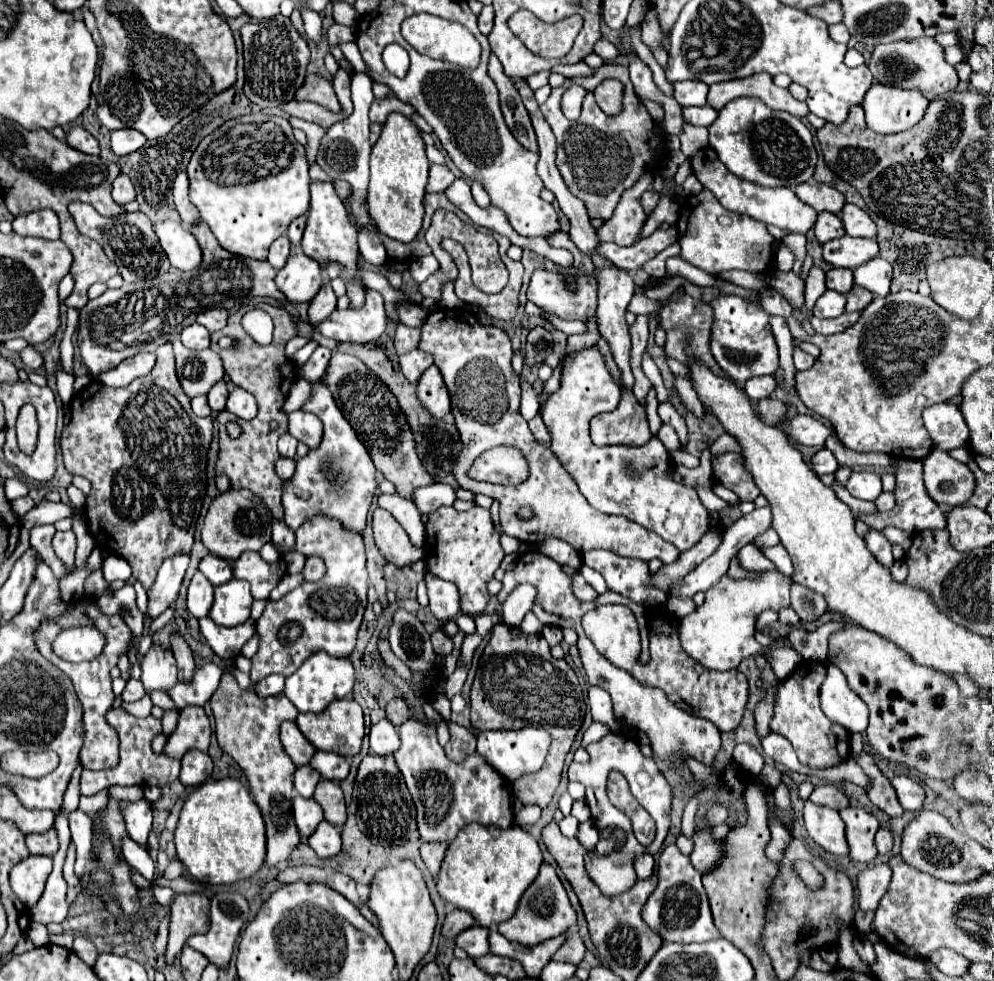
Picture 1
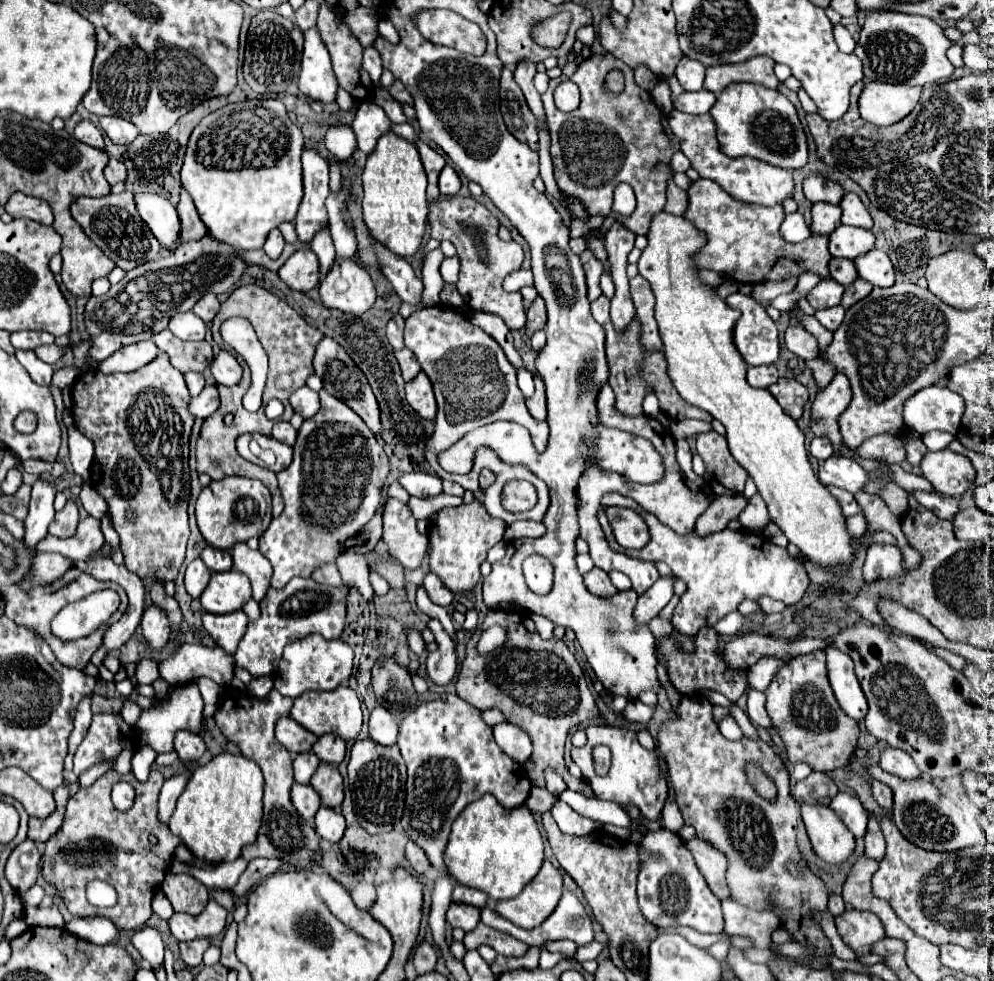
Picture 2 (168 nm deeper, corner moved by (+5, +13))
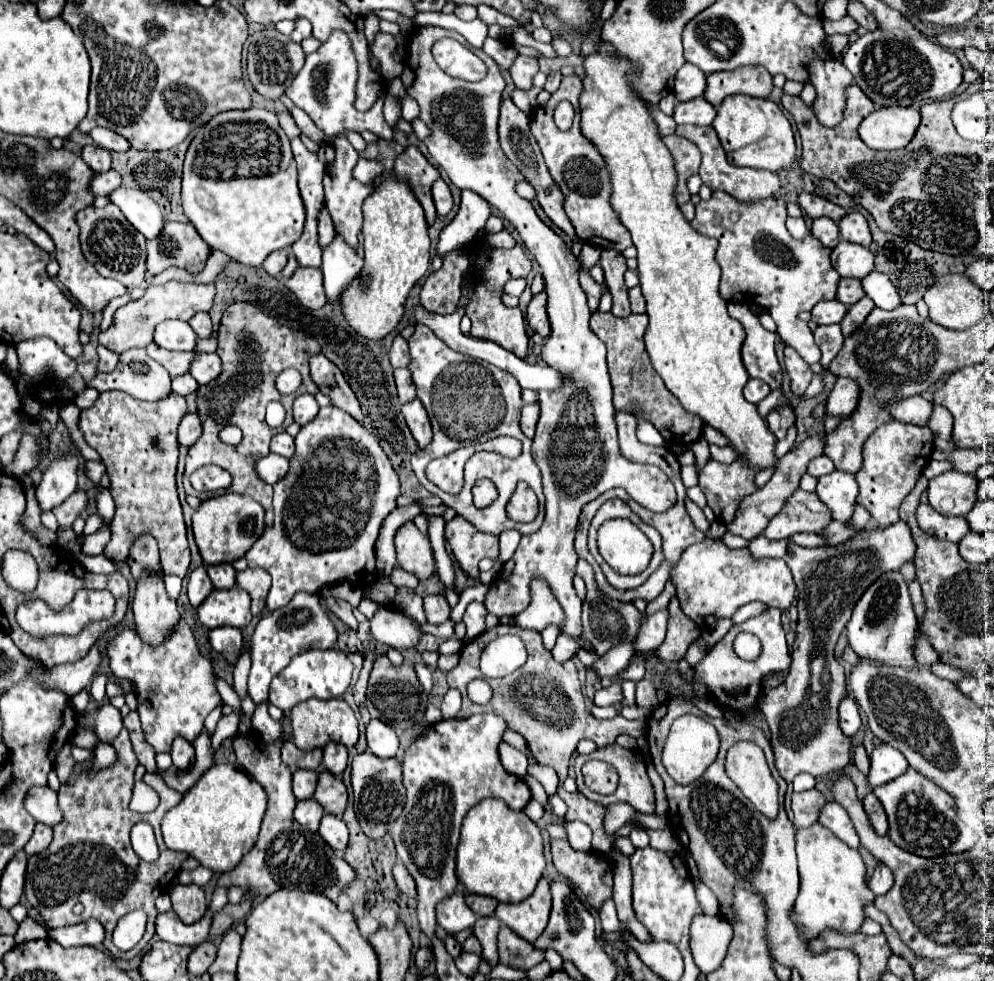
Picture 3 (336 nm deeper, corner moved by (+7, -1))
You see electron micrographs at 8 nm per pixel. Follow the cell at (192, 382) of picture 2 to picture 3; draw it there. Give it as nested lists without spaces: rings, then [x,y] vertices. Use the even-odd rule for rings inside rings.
[[[187,374],[187,376],[179,376],[179,378],[173,380],[173,390],[175,390],[177,394],[187,396],[187,394],[197,392],[197,388],[199,388],[199,384],[195,382],[195,378],[193,378],[191,374]]]

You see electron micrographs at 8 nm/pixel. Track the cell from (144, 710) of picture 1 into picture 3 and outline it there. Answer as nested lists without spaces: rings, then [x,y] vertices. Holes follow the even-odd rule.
[[[125,728],[115,738],[113,746],[119,754],[117,764],[97,772],[97,776],[91,780],[87,778],[87,772],[83,772],[75,778],[73,784],[61,786],[59,808],[63,810],[63,820],[53,826],[53,842],[49,844],[49,848],[29,858],[25,896],[29,904],[39,910],[47,928],[79,924],[87,918],[97,918],[105,926],[105,948],[115,958],[131,960],[155,936],[155,900],[175,884],[181,862],[187,858],[187,854],[169,850],[161,838],[161,820],[167,810],[181,802],[181,794],[169,788],[165,780],[161,780],[161,776],[143,776],[143,782],[159,794],[159,806],[147,814],[131,812],[127,806],[133,794],[133,774],[139,762],[135,758],[129,732]],[[141,820],[147,820],[155,830],[161,850],[161,856],[155,862],[143,862],[133,852],[133,848],[129,848],[129,830]],[[77,902],[85,906],[83,914],[73,914],[73,906]],[[133,910],[145,910],[149,920],[143,940],[135,948],[123,952],[111,942],[111,934],[117,922]]]

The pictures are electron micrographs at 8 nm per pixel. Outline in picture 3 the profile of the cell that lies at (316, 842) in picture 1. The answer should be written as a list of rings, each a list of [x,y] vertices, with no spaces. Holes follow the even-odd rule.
[[[325,814],[323,820],[321,820],[321,826],[319,826],[319,834],[333,850],[339,850],[339,852],[345,850],[345,846],[347,846],[347,826],[341,818]]]

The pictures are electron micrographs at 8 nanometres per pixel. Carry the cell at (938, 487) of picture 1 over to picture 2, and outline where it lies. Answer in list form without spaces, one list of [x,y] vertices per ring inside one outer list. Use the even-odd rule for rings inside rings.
[[[951,450],[927,452],[921,462],[923,476],[933,484],[935,492],[945,496],[961,496],[975,482],[975,468],[963,454]]]

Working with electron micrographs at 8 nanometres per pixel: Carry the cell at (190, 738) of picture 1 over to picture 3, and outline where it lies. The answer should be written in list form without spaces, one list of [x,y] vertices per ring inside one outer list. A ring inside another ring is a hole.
[[[181,620],[175,634],[161,648],[145,644],[135,630],[125,628],[109,646],[107,656],[115,676],[127,676],[133,680],[139,698],[141,728],[147,744],[159,752],[171,752],[171,742],[181,736],[193,742],[207,714],[221,702],[221,696],[213,684],[215,674],[211,662],[199,652],[191,628]]]

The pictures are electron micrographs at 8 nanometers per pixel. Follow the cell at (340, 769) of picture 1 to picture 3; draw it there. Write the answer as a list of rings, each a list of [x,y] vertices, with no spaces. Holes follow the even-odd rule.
[[[327,744],[323,748],[323,768],[331,774],[343,774],[347,768],[347,748],[343,744]]]

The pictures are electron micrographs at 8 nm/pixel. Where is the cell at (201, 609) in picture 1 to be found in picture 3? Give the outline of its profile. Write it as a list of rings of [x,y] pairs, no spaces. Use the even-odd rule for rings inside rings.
[[[205,566],[195,568],[189,574],[189,584],[187,584],[187,596],[189,596],[191,606],[197,608],[209,596],[211,590],[213,590],[213,584],[211,584],[207,572],[205,572]]]

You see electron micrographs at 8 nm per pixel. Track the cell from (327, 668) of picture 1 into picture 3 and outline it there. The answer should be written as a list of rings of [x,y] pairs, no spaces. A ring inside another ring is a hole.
[[[337,648],[331,650],[305,650],[289,662],[287,668],[283,668],[271,682],[269,690],[269,702],[283,712],[289,712],[295,704],[309,700],[309,698],[319,698],[319,700],[331,700],[339,698],[345,694],[345,690],[351,684],[351,672],[353,664],[351,660]]]

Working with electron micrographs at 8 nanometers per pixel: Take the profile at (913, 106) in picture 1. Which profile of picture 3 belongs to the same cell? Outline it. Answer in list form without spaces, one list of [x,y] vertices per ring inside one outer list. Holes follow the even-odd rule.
[[[881,106],[861,122],[859,136],[873,150],[903,148],[915,134],[919,120],[919,110],[913,106]]]

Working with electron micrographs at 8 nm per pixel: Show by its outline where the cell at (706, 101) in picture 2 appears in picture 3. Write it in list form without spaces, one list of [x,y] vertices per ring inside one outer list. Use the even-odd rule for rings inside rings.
[[[695,98],[691,102],[681,102],[675,106],[675,122],[677,124],[693,124],[693,126],[709,126],[715,118],[715,108],[705,98]]]

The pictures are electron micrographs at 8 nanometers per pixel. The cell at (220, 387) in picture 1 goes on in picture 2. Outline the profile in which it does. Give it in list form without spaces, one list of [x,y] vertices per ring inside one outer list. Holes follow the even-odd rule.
[[[215,384],[203,388],[203,392],[199,396],[195,396],[195,398],[191,398],[191,402],[189,402],[189,412],[195,418],[207,418],[217,408],[219,408],[219,394],[217,394]]]

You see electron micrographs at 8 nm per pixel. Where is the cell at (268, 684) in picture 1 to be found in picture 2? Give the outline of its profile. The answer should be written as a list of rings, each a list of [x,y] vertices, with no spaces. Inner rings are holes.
[[[261,676],[261,678],[253,678],[251,684],[249,684],[249,690],[259,696],[259,698],[265,698],[269,696],[269,692],[273,690],[273,682],[269,676]]]

